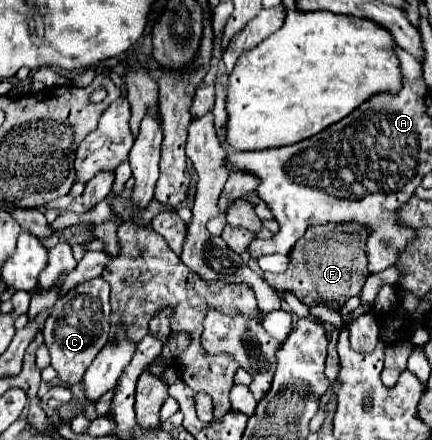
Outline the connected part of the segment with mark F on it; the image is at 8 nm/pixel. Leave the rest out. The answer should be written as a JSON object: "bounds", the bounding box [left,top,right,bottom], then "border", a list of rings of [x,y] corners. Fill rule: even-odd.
{"bounds":[264,223,368,311],"border":[[[336,223],[324,227],[308,227],[306,235],[292,247],[290,263],[284,273],[264,273],[264,279],[278,291],[290,291],[306,307],[326,305],[338,311],[350,297],[358,295],[368,271],[366,239],[368,229],[358,223]]]}

